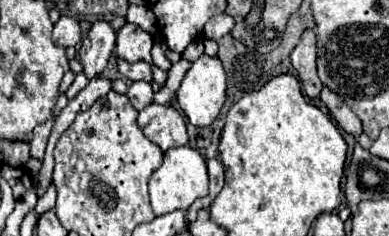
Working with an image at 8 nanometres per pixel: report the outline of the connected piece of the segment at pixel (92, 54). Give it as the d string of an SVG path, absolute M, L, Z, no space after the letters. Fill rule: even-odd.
M96 21L88 31L88 35L82 39L82 45L78 49L78 61L82 63L84 75L88 79L98 77L104 71L112 55L114 43L116 33L112 31L112 27L106 21Z

